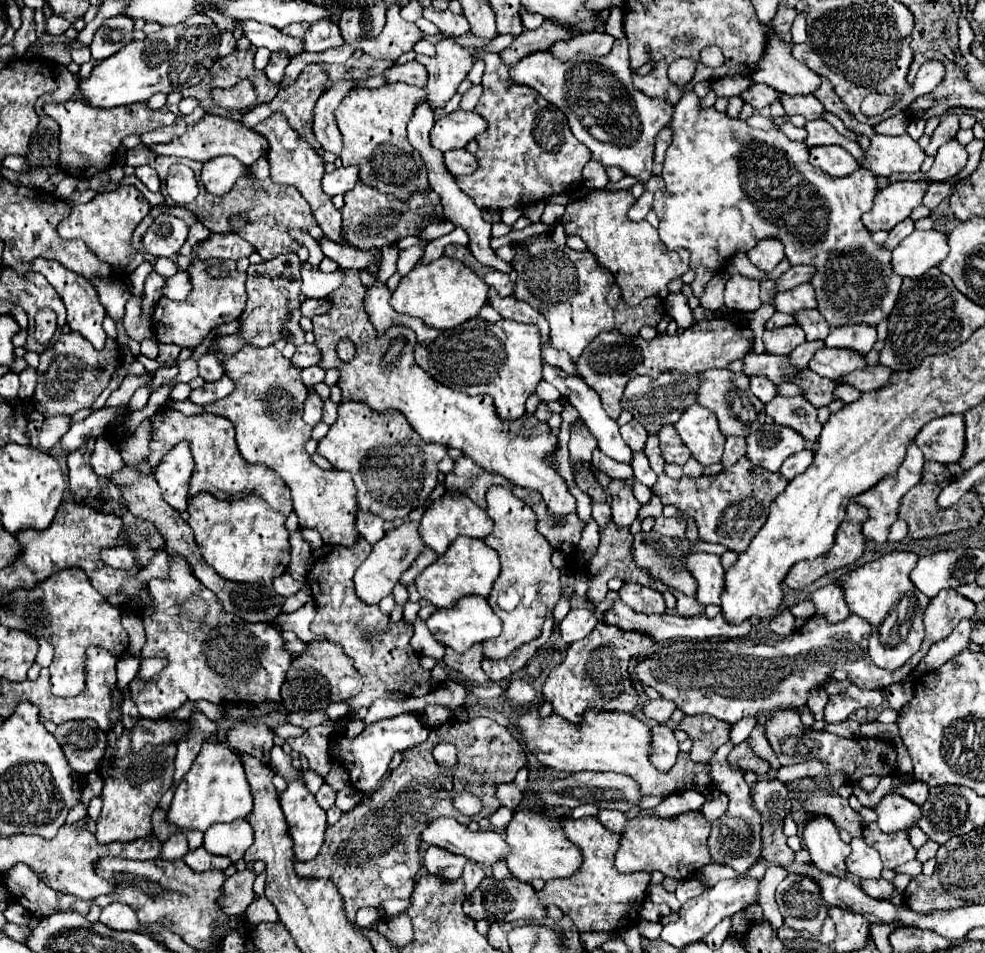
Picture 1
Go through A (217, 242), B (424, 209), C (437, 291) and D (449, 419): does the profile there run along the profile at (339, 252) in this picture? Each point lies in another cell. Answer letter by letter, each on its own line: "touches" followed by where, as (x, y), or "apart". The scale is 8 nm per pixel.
A: apart
B: touches (360, 248)
C: apart
D: touches (351, 268)

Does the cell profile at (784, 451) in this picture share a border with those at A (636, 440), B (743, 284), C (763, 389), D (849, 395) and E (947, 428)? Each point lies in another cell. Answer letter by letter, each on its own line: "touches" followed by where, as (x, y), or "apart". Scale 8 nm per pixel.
A: apart
B: apart
C: apart
D: apart
E: apart

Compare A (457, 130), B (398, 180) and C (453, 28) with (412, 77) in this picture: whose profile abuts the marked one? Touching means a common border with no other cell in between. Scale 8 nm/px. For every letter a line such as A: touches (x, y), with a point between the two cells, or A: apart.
A: apart
B: touches (406, 83)
C: apart

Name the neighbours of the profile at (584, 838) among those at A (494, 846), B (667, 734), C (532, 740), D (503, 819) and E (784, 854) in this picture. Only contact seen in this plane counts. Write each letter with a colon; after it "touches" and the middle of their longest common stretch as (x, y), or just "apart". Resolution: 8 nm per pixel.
A: apart
B: apart
C: apart
D: apart
E: apart

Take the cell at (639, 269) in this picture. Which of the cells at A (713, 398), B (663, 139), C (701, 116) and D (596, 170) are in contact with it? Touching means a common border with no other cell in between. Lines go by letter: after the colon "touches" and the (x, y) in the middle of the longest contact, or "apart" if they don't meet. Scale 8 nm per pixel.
A: apart
B: apart
C: touches (673, 249)
D: touches (595, 188)

